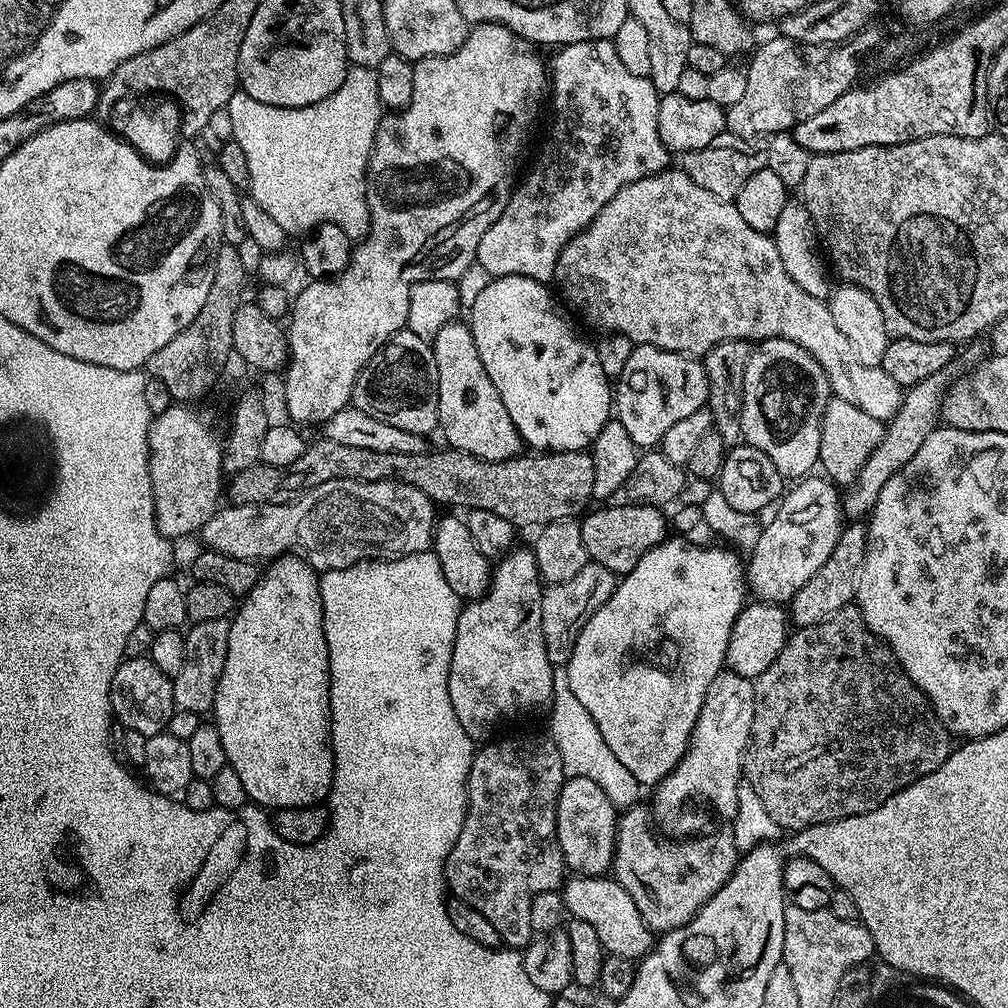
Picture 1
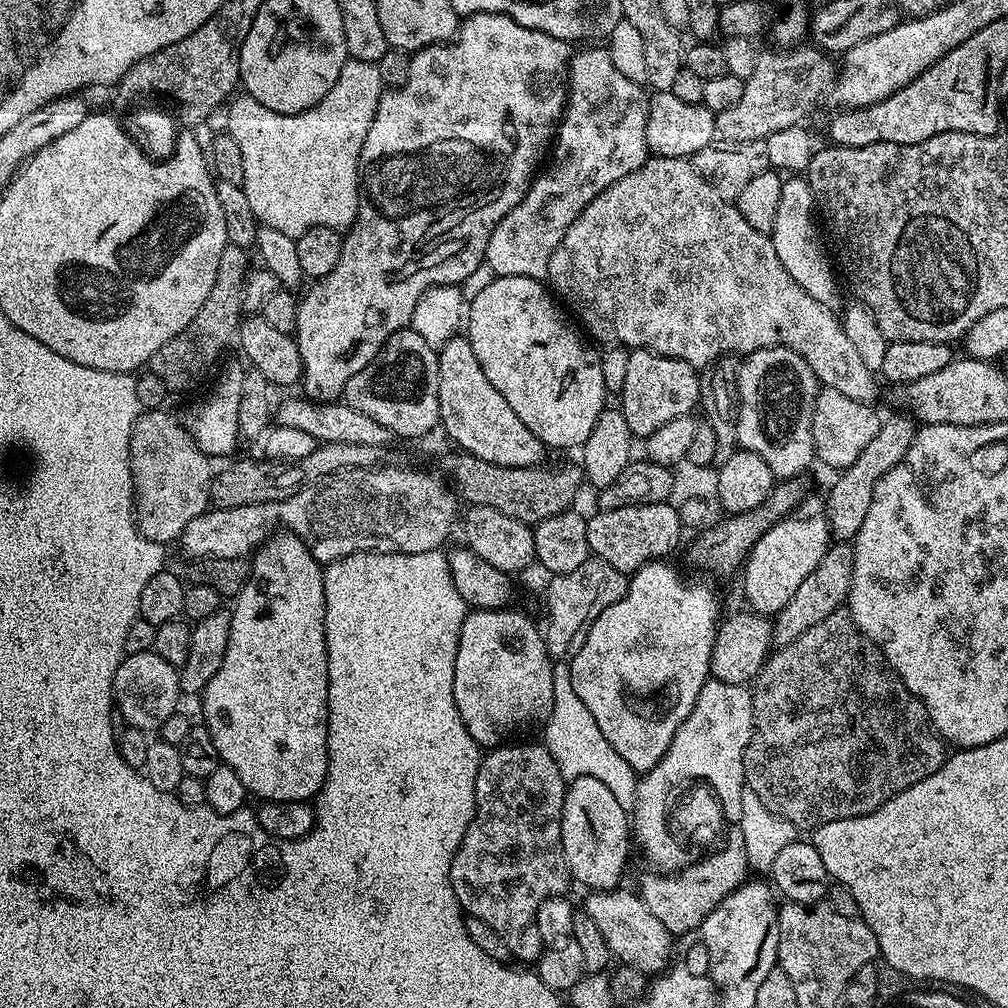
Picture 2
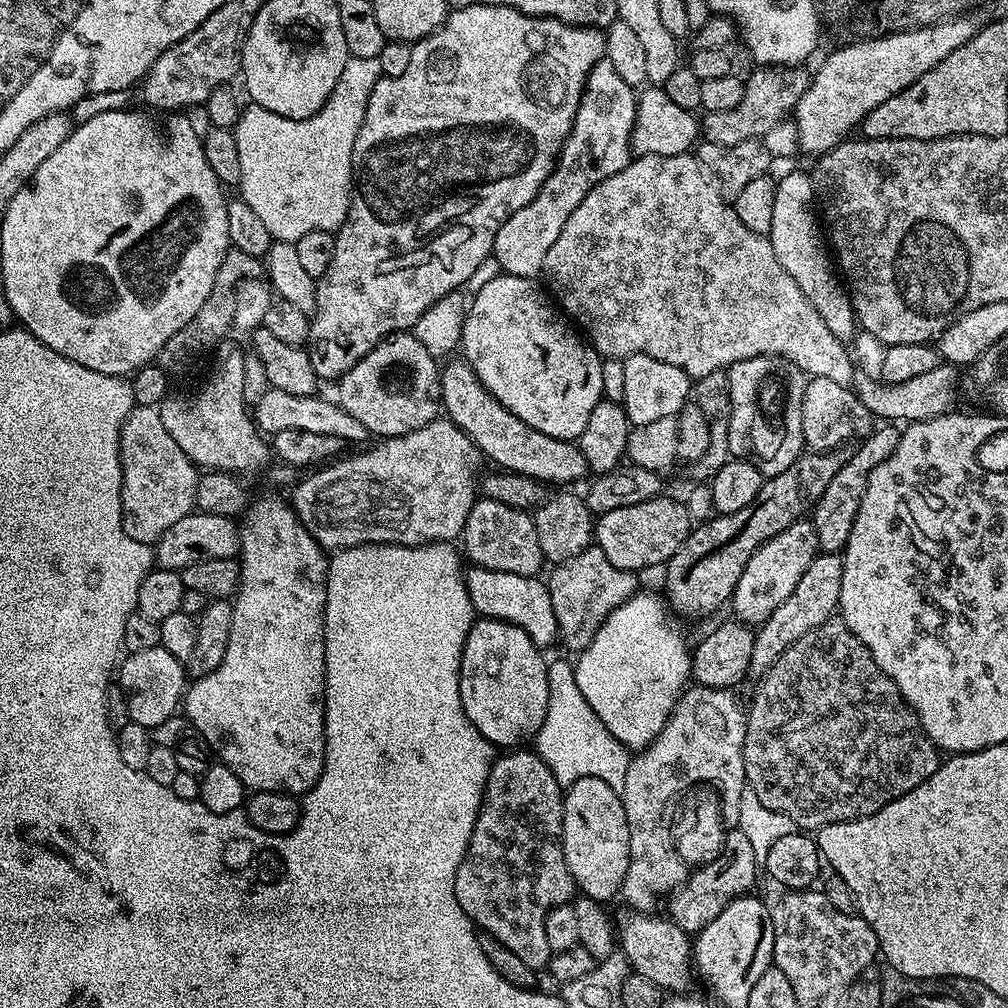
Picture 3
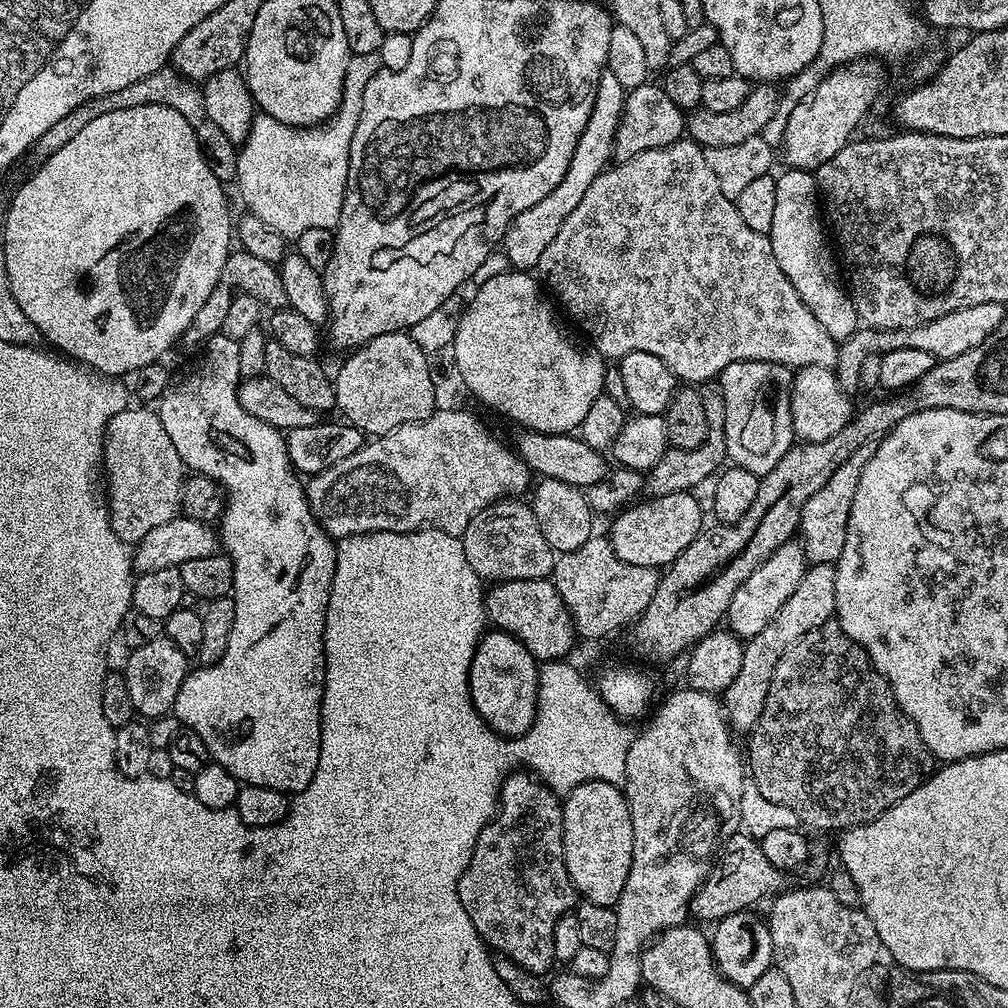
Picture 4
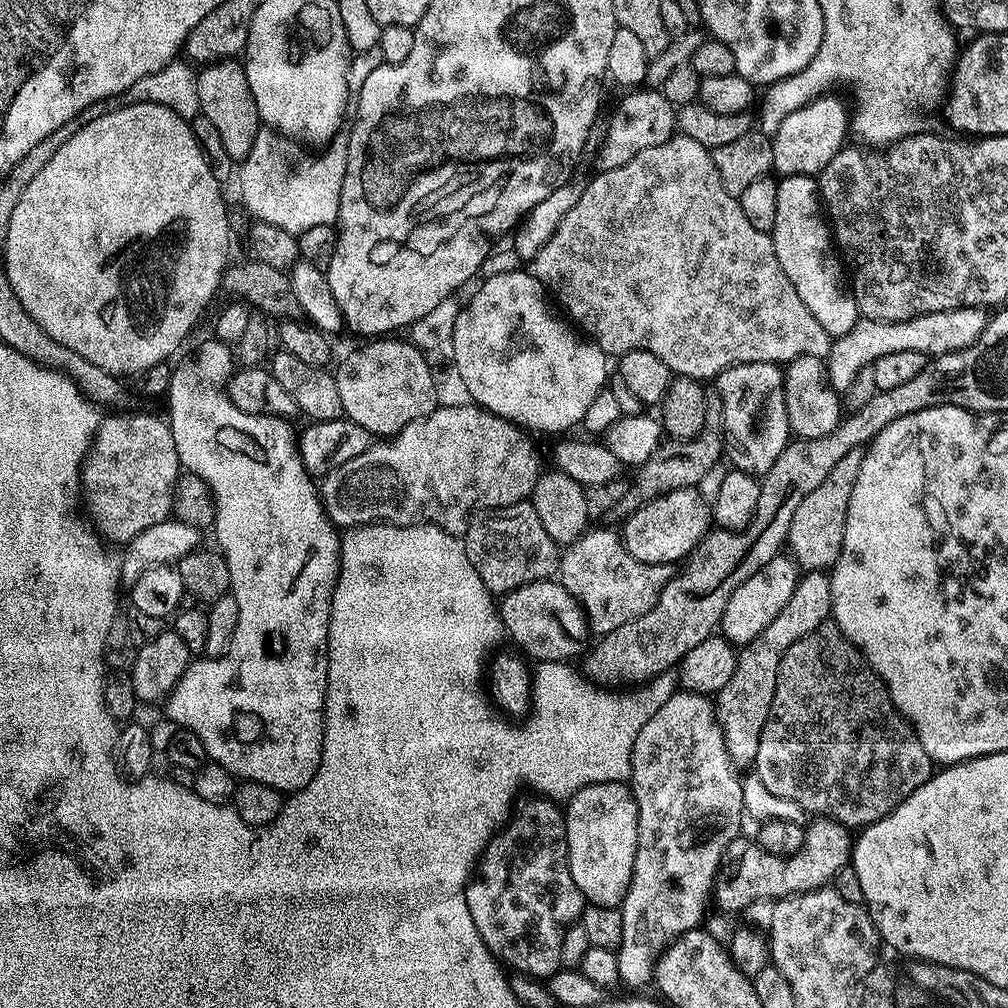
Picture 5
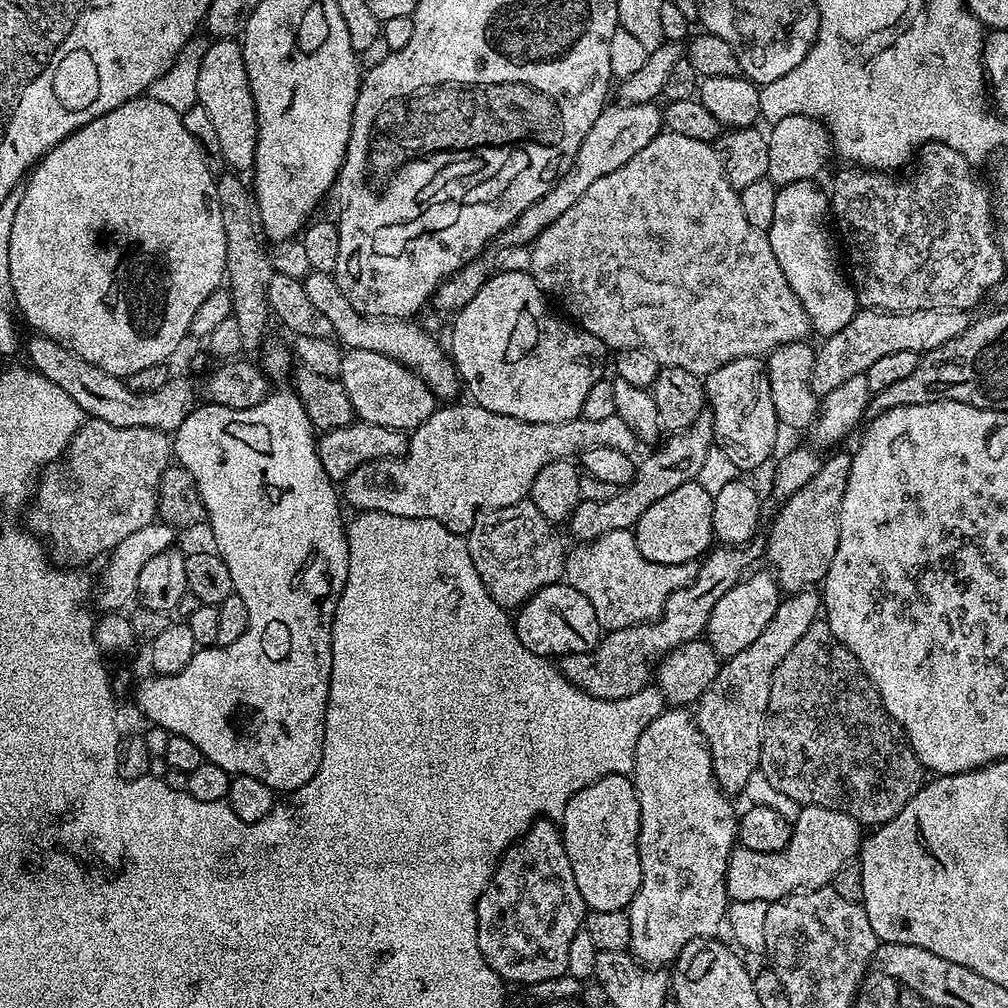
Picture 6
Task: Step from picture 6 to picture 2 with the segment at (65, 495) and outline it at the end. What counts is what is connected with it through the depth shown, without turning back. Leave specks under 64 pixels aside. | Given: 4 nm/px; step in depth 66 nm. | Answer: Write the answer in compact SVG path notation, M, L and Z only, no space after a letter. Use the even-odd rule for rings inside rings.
M144 410L136 419L136 425L130 438L130 454L132 455L132 477L136 487L136 522L140 533L150 542L161 546L179 541L180 535L198 518L198 514L207 512L210 507L208 495L214 475L213 461L190 438L179 419L176 420L168 410Z

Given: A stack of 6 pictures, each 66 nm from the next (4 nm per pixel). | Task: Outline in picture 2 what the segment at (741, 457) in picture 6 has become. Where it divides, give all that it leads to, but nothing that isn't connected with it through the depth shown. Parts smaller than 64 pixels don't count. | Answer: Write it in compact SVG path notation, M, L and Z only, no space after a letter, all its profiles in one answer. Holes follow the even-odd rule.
M763 348L747 353L736 374L736 442L743 451L758 454L777 481L799 477L814 464L812 415L822 385L814 370L794 350Z

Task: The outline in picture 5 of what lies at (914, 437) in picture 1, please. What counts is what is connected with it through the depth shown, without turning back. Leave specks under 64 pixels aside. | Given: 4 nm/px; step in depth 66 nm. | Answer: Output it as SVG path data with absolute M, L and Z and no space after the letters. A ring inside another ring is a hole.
M855 448L850 450L850 454L846 454L846 458L834 462L834 470L826 474L826 482L822 482L822 486L815 490L810 490L810 494L802 498L798 510L794 510L786 548L797 569L804 572L824 572L835 564L842 550L846 510L850 506L850 494L854 490L854 482L858 479L863 457L864 448Z

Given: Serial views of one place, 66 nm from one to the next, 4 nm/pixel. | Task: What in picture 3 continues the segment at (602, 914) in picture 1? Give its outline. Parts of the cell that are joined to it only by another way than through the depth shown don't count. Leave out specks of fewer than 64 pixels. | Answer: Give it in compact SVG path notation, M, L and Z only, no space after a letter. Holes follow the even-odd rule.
M631 910L625 913L625 916L618 920L618 948L627 958L629 969L642 974L642 978L650 978L650 982L664 989L665 993L683 993L684 987L694 980L693 941L689 933L682 931L671 918L663 915L660 917L660 914Z

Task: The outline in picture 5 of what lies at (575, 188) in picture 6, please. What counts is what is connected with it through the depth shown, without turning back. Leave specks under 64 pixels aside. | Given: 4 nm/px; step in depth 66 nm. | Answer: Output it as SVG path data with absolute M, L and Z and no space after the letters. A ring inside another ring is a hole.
M632 90L620 100L612 121L608 124L608 133L600 144L600 153L596 156L596 168L601 172L626 166L634 154L650 150L650 146L662 146L677 131L677 109L658 90ZM644 91L644 92L640 92Z

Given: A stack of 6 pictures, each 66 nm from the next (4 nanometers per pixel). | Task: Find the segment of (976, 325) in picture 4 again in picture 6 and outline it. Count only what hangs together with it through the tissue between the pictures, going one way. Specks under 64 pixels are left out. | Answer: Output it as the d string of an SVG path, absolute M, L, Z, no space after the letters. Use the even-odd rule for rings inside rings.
M860 308L838 330L838 334L827 337L824 345L816 348L816 361L812 371L812 389L817 397L830 394L846 378L854 378L854 374L864 374L883 358L885 354L895 354L901 350L914 350L921 354L934 350L954 337L962 335L970 323L967 311L958 308L946 310L914 310L913 312L878 312L875 308Z

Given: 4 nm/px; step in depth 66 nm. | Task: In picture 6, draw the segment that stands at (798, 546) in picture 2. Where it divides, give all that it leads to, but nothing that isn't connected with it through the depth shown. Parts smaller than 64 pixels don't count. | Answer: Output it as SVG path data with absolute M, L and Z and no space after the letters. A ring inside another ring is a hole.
M753 571L745 575L740 583L736 584L718 602L714 602L714 610L710 610L710 618L706 629L706 639L721 658L727 658L746 650L762 630L766 630L770 618L774 618L774 610L778 610L782 599L780 583L776 581L771 571Z

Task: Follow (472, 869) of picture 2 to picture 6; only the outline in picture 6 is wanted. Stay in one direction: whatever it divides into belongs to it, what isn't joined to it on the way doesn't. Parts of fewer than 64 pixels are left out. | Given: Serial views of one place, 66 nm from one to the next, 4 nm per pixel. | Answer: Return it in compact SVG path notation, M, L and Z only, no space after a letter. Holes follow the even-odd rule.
M547 818L535 820L515 840L496 863L492 881L476 903L476 937L478 950L486 962L505 982L521 980L531 986L540 980L568 975L568 955L574 934L582 930L586 920L586 905L578 886L574 882L574 870L570 870L570 858L566 854L564 833Z

